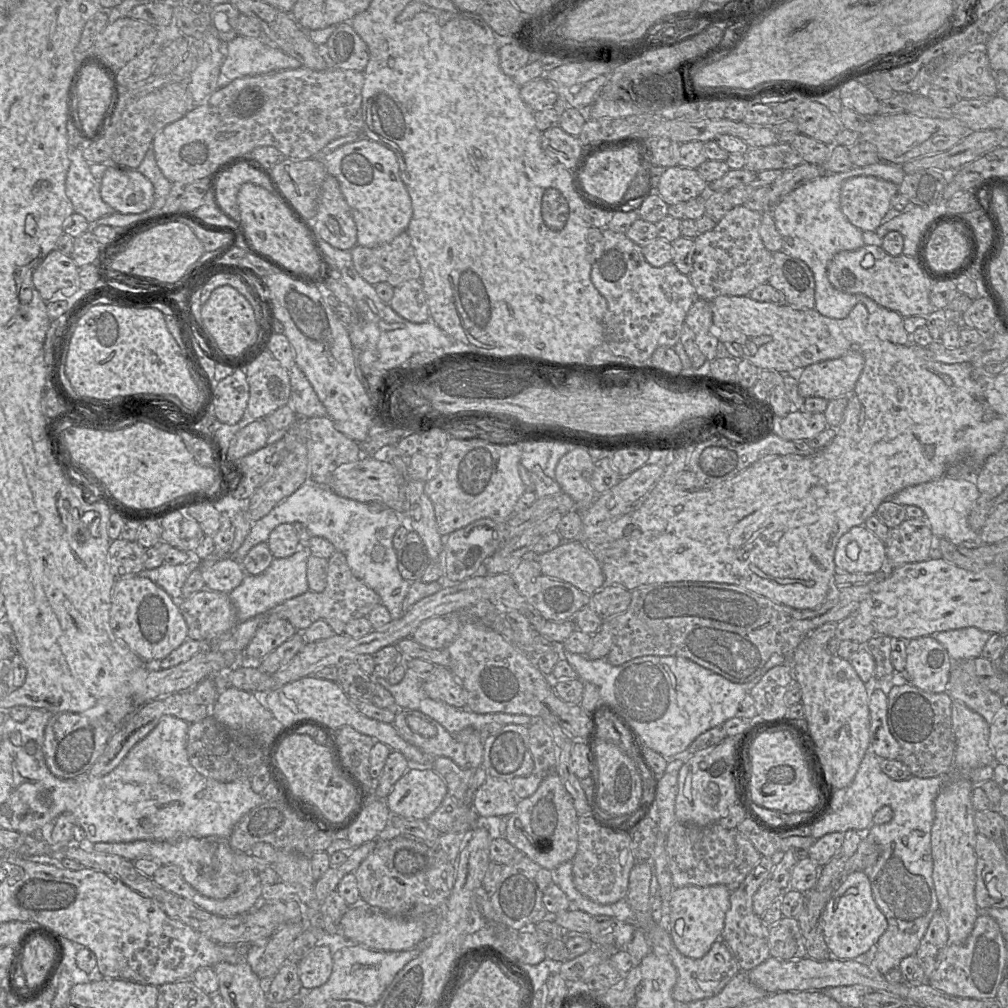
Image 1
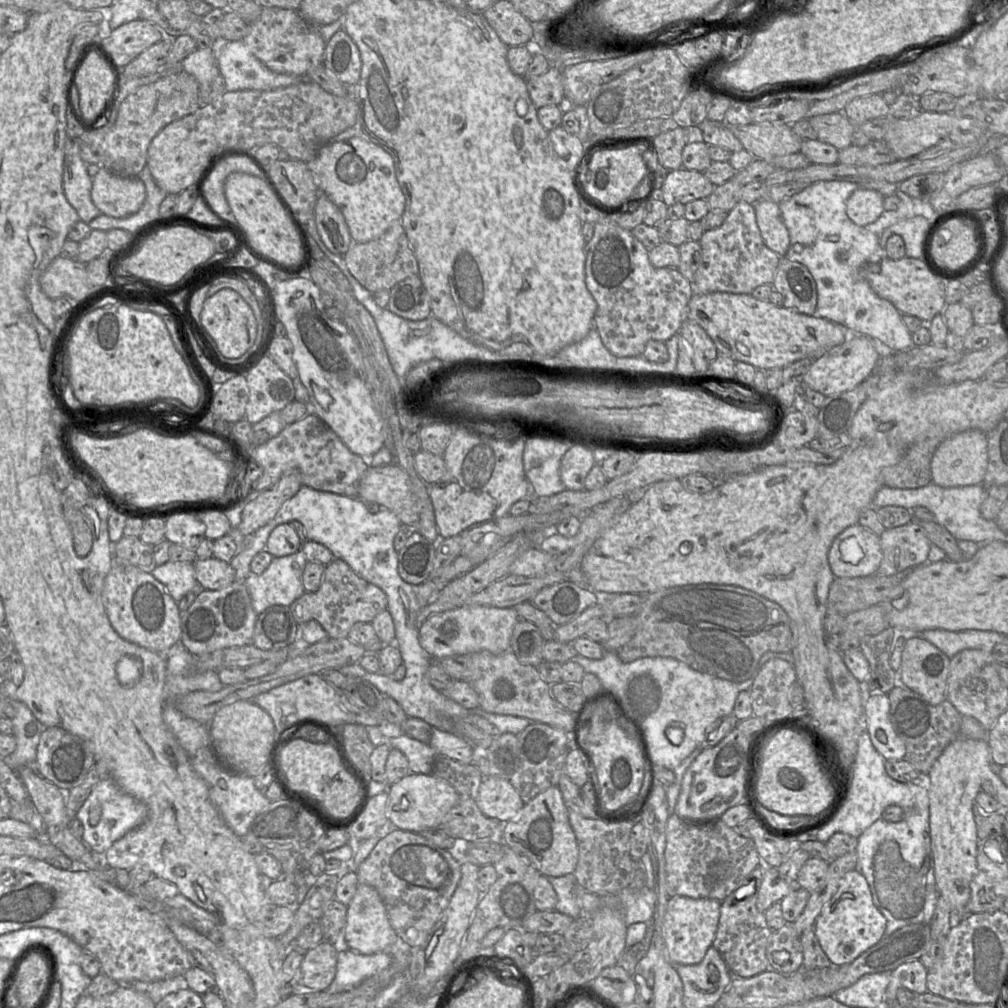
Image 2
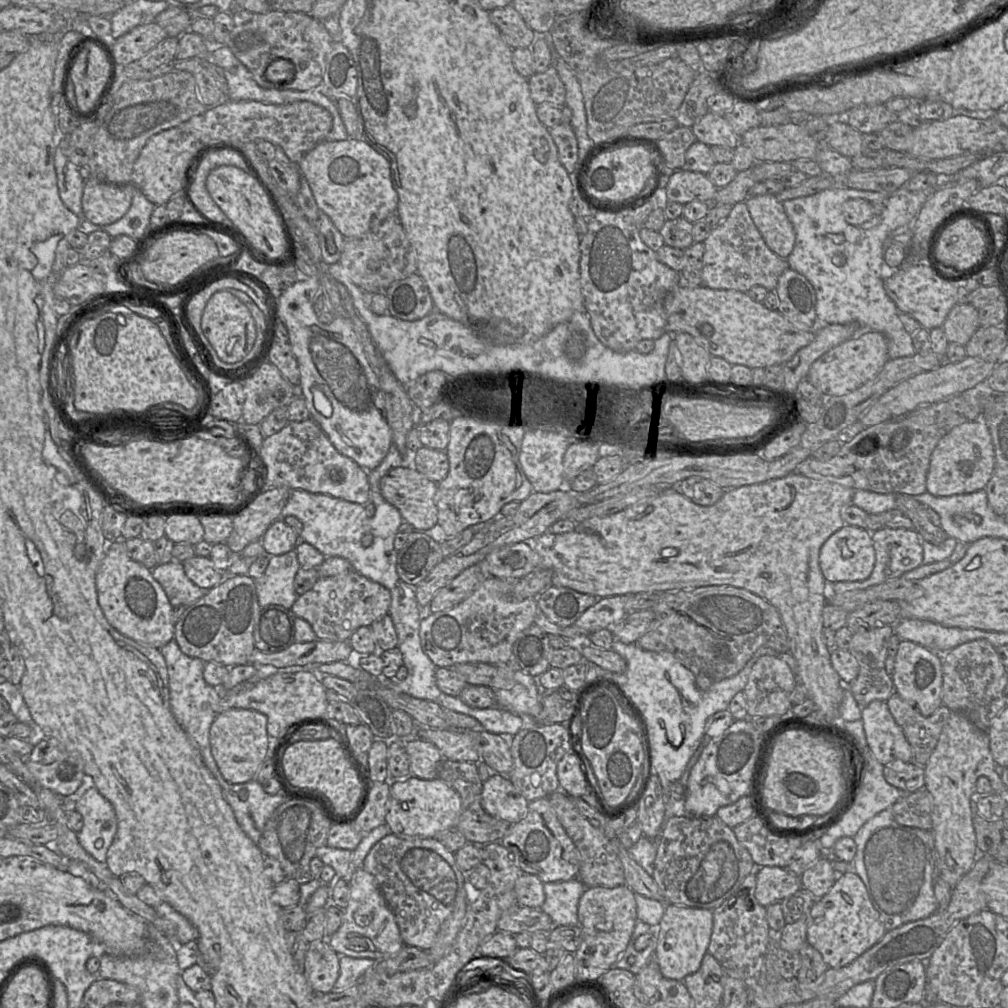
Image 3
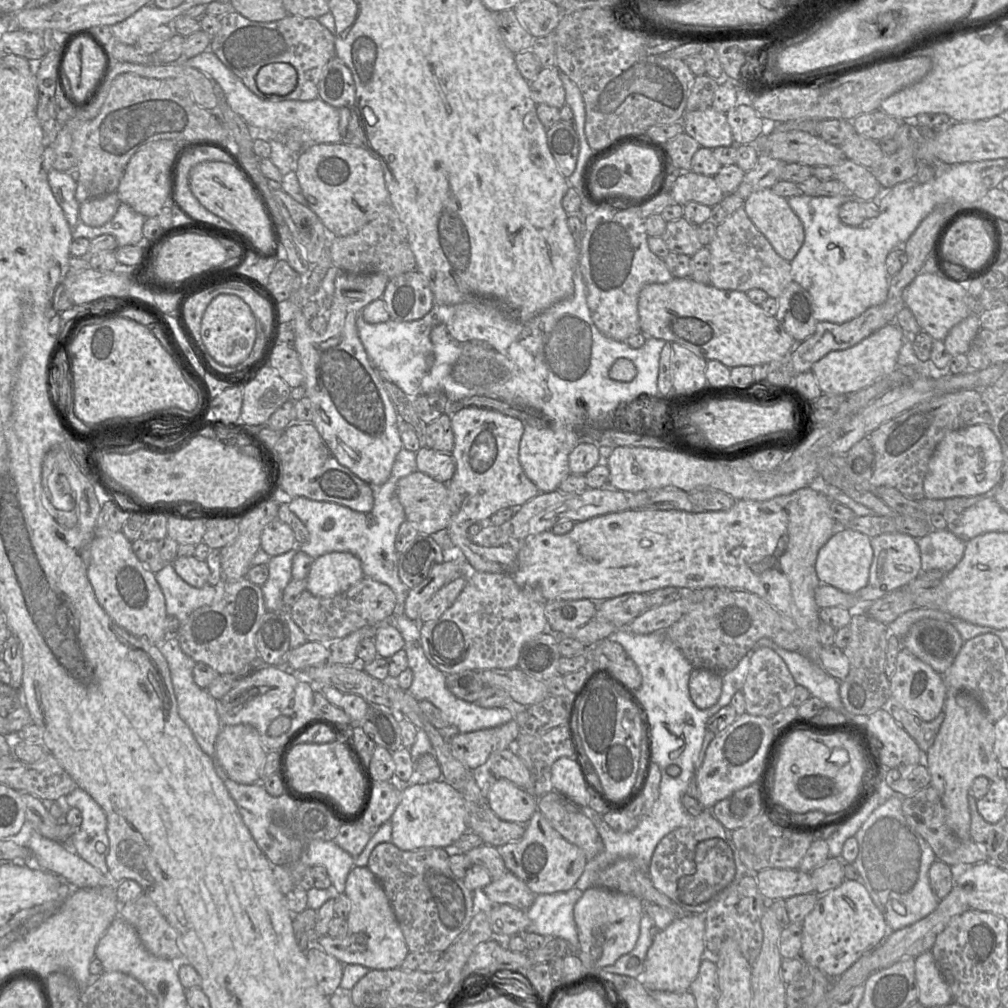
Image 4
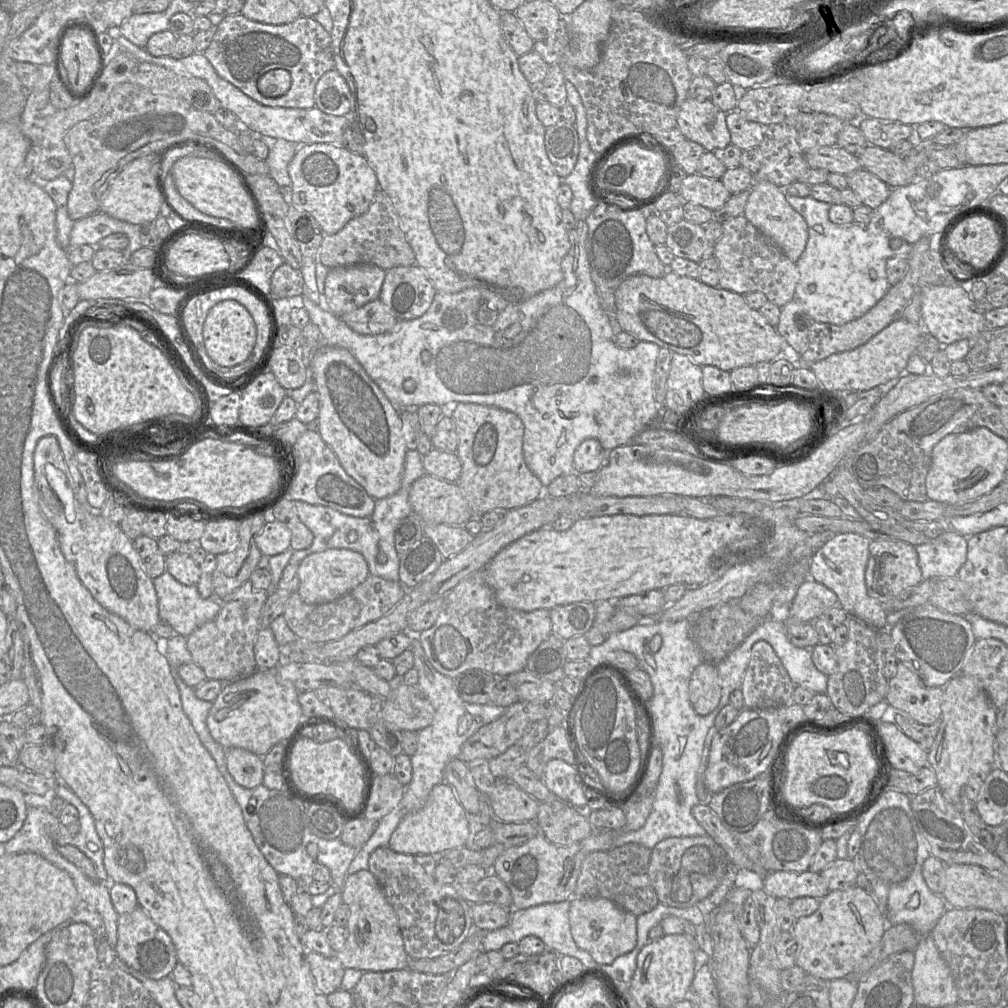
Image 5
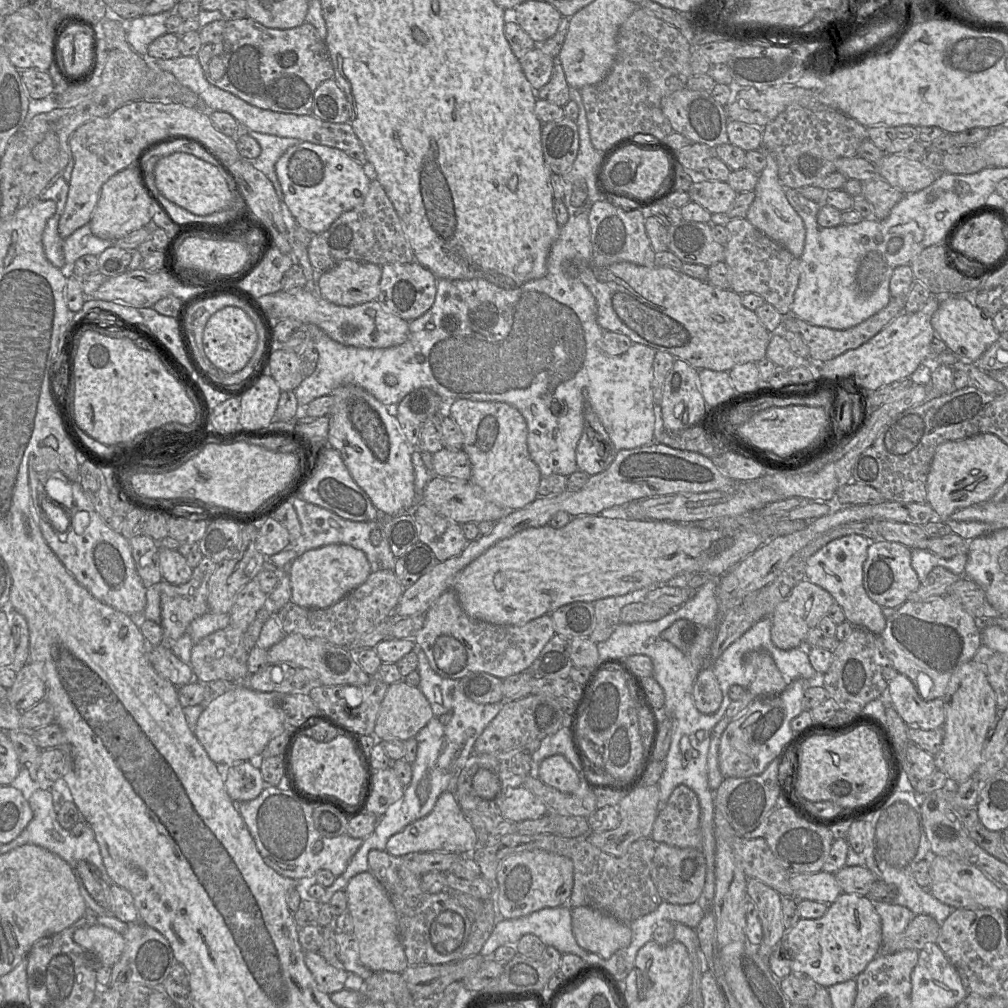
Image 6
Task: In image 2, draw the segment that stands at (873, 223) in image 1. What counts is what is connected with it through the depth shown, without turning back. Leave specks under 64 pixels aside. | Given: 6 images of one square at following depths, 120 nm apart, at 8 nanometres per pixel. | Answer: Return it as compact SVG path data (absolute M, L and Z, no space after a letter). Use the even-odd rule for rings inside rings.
M857 189L846 201L846 214L854 224L864 227L880 217L883 201L884 197L876 191Z

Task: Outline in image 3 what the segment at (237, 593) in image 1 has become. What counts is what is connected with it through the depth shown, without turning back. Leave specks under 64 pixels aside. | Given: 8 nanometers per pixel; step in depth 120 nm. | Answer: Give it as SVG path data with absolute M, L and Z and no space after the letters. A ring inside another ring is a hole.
M294 549L282 555L270 556L263 575L254 579L260 607L281 605L291 609L298 597L294 590L294 578L299 569Z

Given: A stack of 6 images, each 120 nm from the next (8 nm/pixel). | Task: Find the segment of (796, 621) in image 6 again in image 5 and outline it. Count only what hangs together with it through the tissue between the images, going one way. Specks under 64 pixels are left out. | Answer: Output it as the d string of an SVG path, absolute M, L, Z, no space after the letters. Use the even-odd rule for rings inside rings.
M807 578L798 588L788 608L788 616L802 622L813 622L838 605L837 595L825 585Z

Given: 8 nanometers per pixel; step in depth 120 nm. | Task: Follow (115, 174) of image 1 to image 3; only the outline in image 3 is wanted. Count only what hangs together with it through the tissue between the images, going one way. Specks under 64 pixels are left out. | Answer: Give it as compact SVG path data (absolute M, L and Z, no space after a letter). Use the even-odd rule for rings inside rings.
M85 179L82 210L85 219L96 225L108 225L121 219L129 210L136 187Z

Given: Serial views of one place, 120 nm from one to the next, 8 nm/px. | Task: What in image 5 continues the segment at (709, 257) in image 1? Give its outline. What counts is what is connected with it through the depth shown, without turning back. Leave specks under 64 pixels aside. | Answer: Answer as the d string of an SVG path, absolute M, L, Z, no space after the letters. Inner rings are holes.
M744 215L722 223L722 236L714 244L719 263L719 286L741 295L762 292L768 301L782 308L795 298L799 279L796 263L792 262L770 239L764 236Z

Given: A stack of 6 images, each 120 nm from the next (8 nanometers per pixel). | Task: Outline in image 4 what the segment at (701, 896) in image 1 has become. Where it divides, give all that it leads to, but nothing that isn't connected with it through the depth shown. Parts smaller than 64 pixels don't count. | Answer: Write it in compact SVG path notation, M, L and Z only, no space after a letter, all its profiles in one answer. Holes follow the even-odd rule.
M689 914L674 919L653 939L645 961L641 980L649 991L685 992L698 975L700 964L706 957L705 921L703 915Z

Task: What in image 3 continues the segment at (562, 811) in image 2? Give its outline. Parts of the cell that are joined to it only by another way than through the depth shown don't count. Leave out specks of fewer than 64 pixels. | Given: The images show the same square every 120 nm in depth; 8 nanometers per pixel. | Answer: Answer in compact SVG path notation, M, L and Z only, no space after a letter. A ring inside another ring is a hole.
M548 797L529 802L525 818L511 824L501 845L510 852L513 861L524 873L537 876L543 883L563 882L578 877L580 853L559 822Z

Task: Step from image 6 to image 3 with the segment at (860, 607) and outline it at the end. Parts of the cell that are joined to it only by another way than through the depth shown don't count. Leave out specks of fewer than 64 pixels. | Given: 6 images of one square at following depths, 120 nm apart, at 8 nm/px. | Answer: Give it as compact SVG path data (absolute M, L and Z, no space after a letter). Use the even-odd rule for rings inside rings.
M844 525L833 533L824 542L819 553L820 569L827 583L867 579L873 571L875 559L871 532L862 527L850 525Z

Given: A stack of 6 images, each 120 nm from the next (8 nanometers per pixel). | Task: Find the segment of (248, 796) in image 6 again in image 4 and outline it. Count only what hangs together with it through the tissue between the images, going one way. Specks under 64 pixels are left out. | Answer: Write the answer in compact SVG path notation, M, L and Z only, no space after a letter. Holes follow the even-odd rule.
M246 724L222 726L215 742L215 752L231 780L240 784L260 782L260 769L267 750L254 727Z

